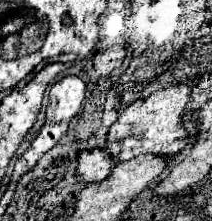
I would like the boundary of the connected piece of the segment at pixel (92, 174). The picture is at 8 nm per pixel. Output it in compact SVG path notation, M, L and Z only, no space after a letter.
M92 149L92 151L82 151L78 155L78 167L76 167L76 177L84 183L100 183L108 173L112 171L116 163L104 153L104 149Z

